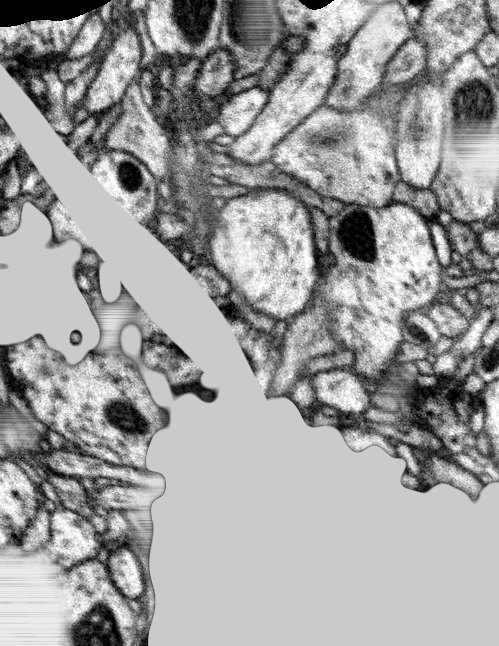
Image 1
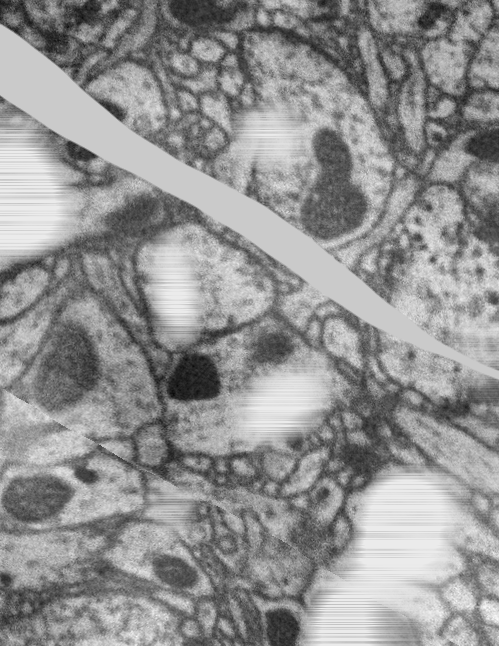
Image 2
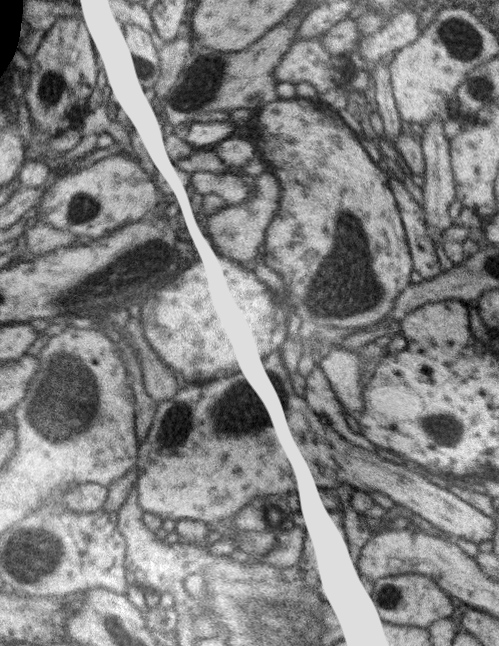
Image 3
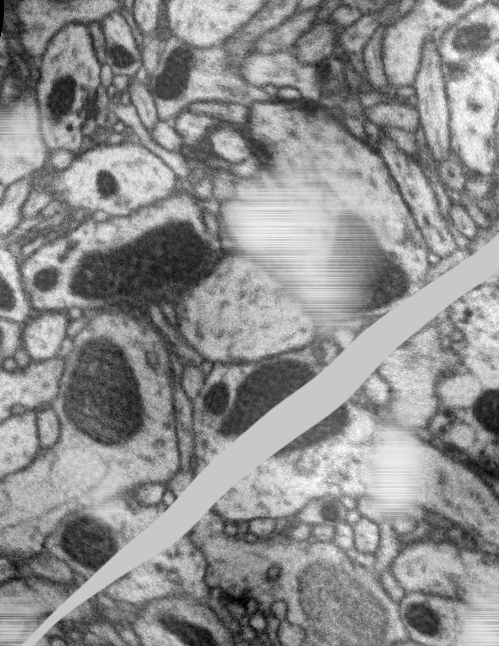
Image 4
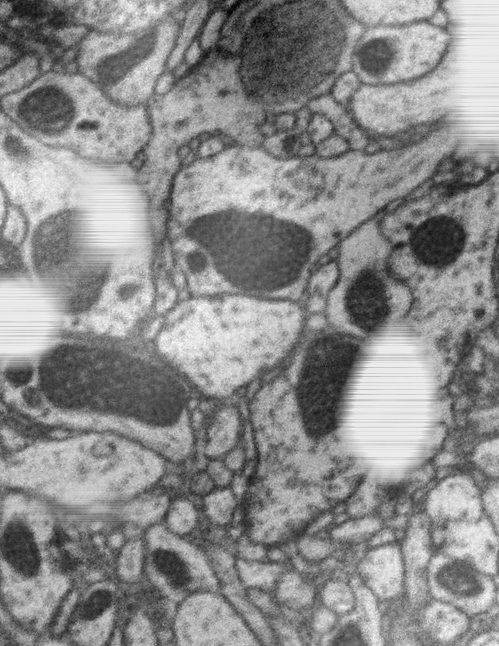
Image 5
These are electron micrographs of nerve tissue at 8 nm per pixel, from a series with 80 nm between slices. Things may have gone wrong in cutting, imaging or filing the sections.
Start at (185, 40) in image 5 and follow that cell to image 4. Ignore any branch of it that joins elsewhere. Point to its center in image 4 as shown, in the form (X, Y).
(110, 547)

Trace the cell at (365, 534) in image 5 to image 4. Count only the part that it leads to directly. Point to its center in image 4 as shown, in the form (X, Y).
(386, 115)

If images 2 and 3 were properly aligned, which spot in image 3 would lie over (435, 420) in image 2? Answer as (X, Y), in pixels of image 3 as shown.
(430, 487)

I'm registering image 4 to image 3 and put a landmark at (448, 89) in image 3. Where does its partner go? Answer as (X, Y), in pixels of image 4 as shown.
(440, 42)

